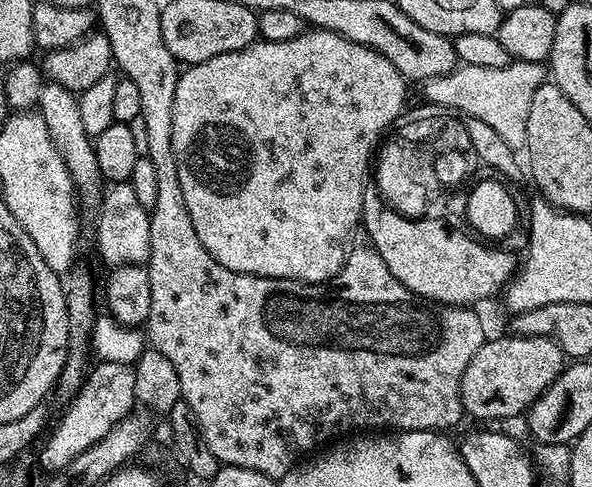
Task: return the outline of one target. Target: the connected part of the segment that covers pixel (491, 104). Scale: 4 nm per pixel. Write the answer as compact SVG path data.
M511 60L504 68L476 68L459 65L458 69L444 76L429 78L424 84L425 101L431 106L446 106L462 110L469 117L482 120L510 146L511 151L523 149L528 140L528 111L536 88L547 81L548 70L540 62L516 62Z

